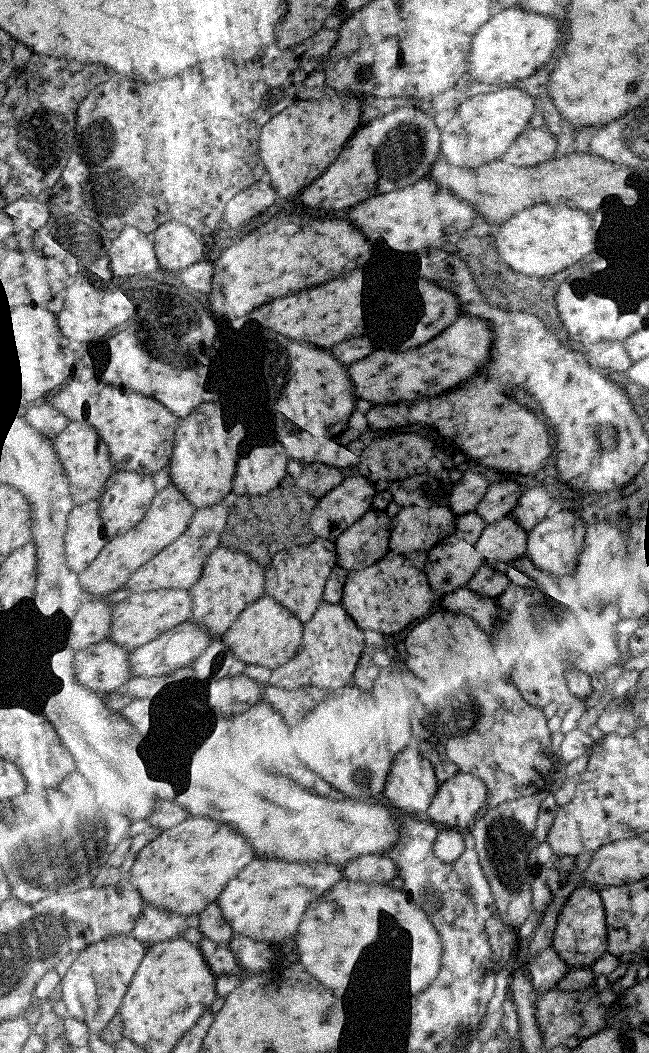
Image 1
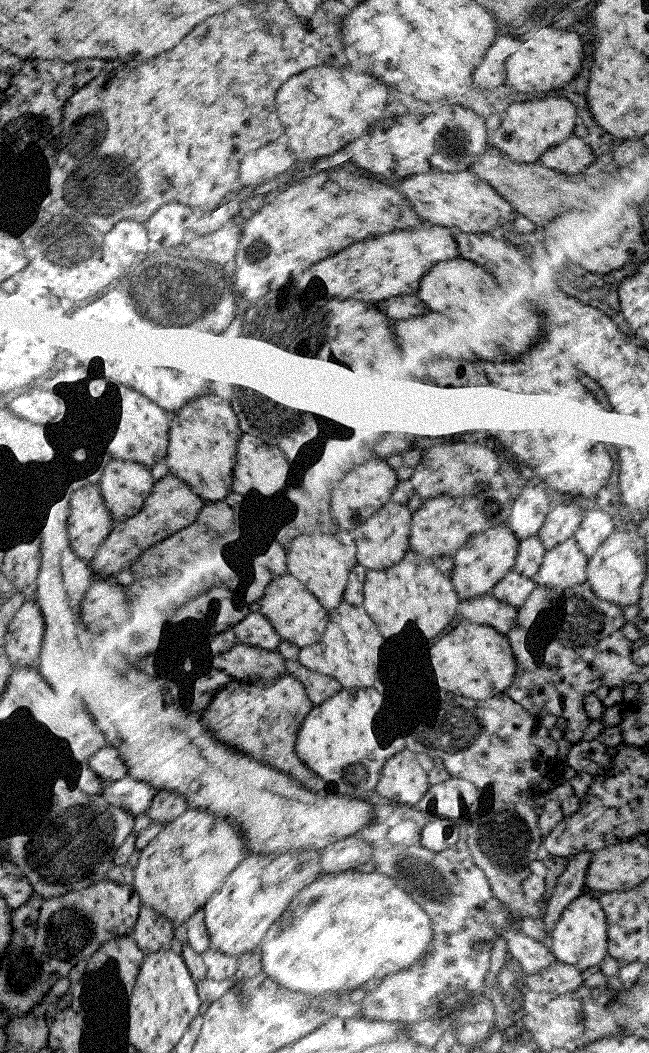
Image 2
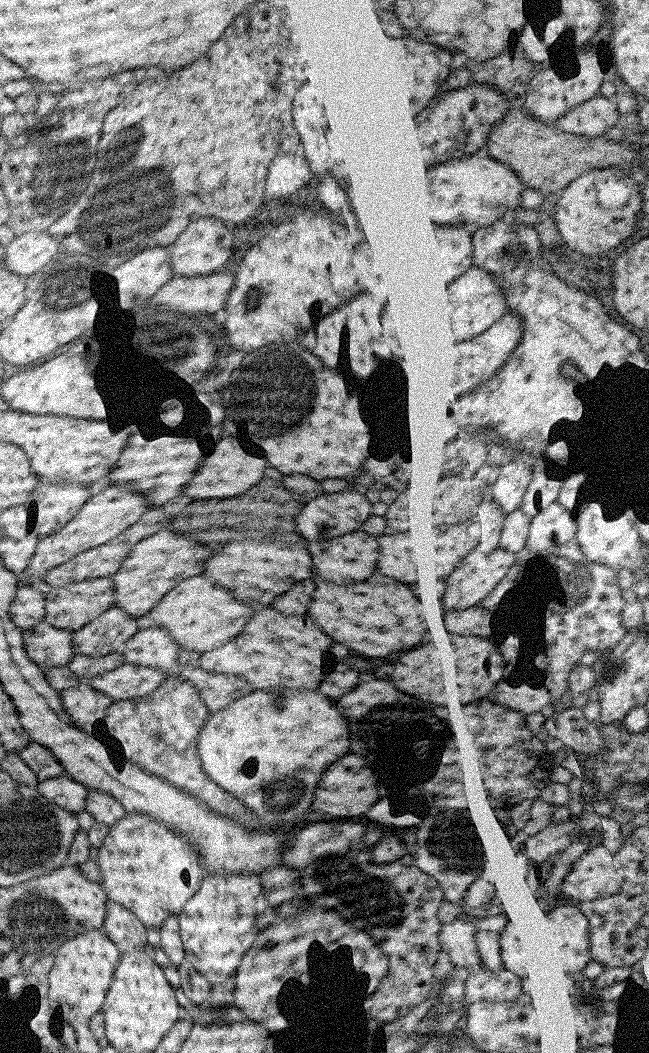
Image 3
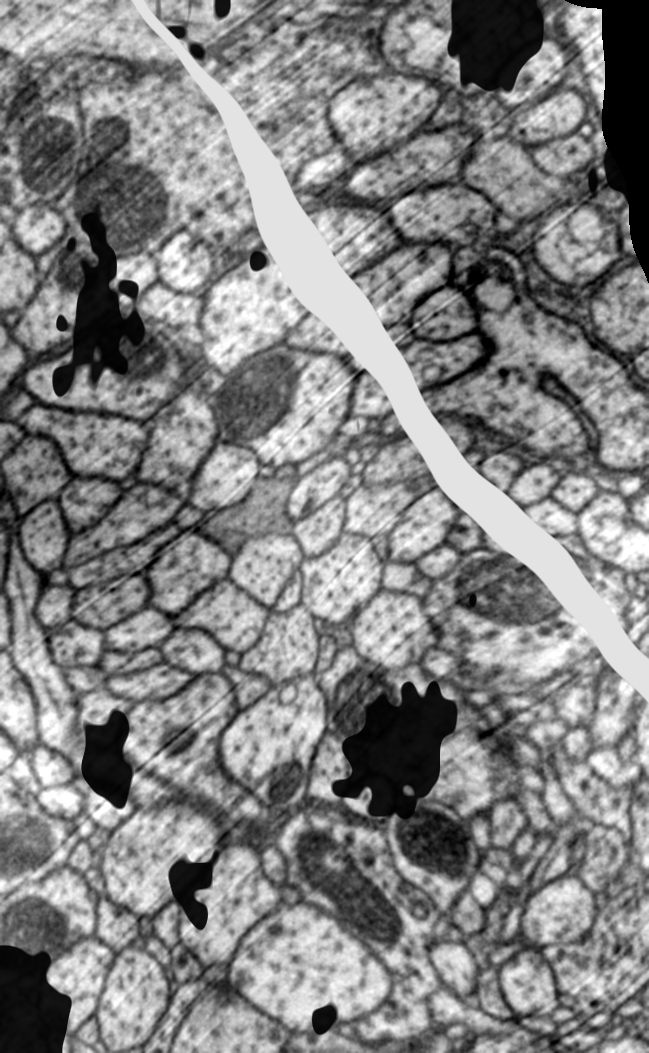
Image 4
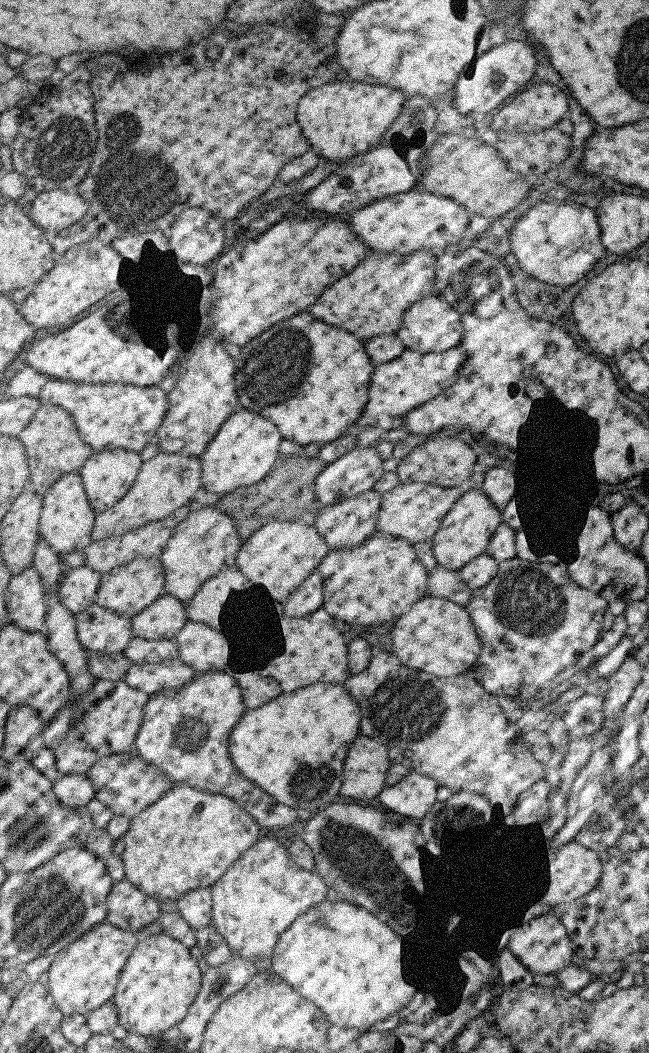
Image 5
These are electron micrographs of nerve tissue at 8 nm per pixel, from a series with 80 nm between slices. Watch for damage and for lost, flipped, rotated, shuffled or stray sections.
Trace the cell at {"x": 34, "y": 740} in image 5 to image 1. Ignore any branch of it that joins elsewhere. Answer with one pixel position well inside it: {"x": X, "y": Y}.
{"x": 7, "y": 781}

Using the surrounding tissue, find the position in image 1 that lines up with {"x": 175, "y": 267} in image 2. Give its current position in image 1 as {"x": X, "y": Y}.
{"x": 150, "y": 290}

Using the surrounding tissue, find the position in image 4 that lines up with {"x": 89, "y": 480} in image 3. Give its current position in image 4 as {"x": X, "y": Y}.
{"x": 119, "y": 479}

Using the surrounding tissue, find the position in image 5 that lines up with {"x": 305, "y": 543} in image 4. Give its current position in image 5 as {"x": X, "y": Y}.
{"x": 331, "y": 539}

